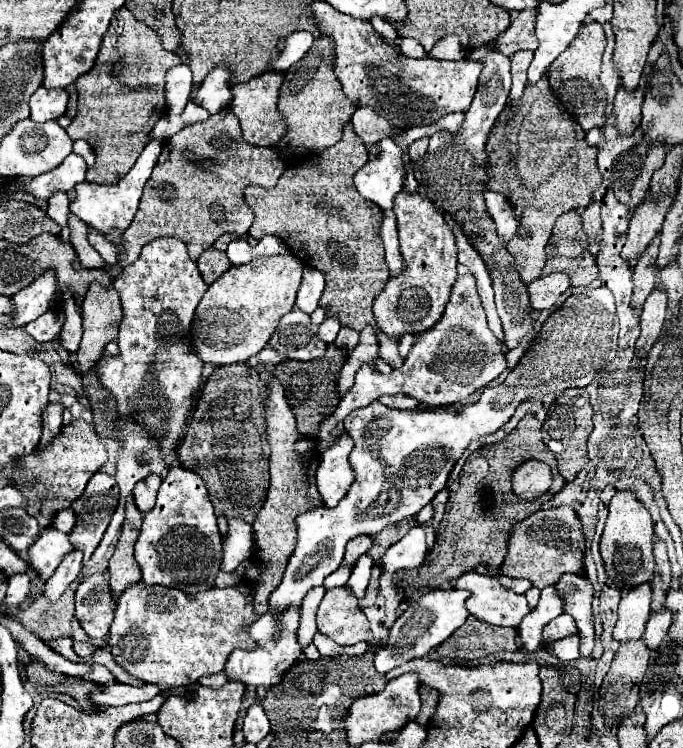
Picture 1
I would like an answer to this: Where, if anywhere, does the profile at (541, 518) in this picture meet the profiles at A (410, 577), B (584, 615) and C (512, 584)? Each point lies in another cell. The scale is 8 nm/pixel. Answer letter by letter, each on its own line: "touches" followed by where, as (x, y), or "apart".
A: touches (508, 535)
B: touches (566, 573)
C: touches (517, 578)

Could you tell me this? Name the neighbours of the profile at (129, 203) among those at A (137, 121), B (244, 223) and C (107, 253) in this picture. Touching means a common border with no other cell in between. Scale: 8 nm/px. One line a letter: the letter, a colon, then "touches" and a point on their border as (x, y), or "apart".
A: touches (123, 176)
B: touches (143, 186)
C: touches (96, 230)

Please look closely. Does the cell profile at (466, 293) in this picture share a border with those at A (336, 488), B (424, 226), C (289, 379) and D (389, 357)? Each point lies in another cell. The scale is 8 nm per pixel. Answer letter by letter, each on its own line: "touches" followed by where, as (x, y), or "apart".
A: touches (332, 443)
B: touches (446, 305)
C: touches (325, 417)
D: touches (400, 365)

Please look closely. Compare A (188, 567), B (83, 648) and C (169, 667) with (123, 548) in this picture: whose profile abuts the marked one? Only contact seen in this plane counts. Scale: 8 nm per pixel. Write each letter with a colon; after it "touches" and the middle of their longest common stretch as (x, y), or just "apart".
A: touches (133, 548)
B: apart
C: touches (127, 586)

